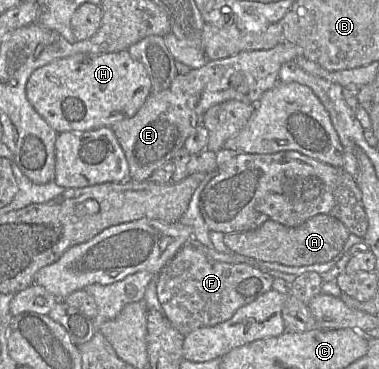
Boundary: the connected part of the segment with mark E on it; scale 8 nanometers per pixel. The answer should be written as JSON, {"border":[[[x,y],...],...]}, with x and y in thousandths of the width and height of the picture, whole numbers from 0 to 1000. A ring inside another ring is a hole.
{"border":[[[744,117],[707,136],[639,138],[596,157],[551,163],[538,179],[504,187],[493,201],[467,201],[443,241],[398,252],[354,314],[293,341],[330,415],[340,450],[340,485],[396,488],[398,472],[412,458],[443,436],[456,436],[467,409],[485,398],[491,377],[522,339],[536,336],[536,314],[559,287],[604,271],[675,282],[702,247],[734,225],[734,201],[744,173],[778,163],[792,149],[794,133],[786,125],[770,117]]]}

